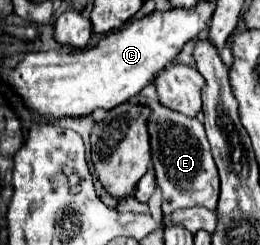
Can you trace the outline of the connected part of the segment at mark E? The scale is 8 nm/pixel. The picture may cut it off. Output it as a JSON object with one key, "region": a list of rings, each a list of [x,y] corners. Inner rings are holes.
{"region":[[[139,96],[137,104],[151,108],[151,114],[147,118],[147,130],[151,142],[151,164],[155,170],[155,182],[163,194],[163,212],[171,214],[177,208],[191,208],[191,206],[203,206],[215,210],[219,200],[219,174],[215,160],[211,156],[203,124],[197,118],[179,114],[159,104],[157,100],[145,96]]]}

